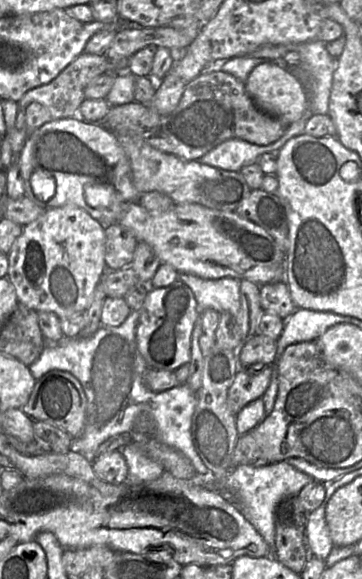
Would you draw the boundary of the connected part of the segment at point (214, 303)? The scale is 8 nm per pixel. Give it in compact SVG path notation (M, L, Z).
M179 273L179 279L191 288L200 307L200 314L201 310L210 308L219 313L229 312L238 319L241 308L238 279L204 279L191 273Z

